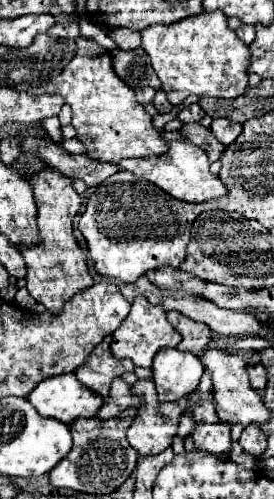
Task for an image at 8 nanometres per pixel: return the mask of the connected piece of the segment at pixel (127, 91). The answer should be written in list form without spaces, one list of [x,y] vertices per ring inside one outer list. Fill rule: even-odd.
[[[81,37],[76,39],[76,45],[76,56],[64,72],[43,86],[46,93],[62,94],[64,102],[72,108],[72,126],[78,132],[78,140],[86,146],[88,156],[98,158],[100,162],[118,164],[124,158],[164,154],[168,144],[162,138],[162,130],[152,126],[152,116],[136,100],[134,90],[114,74],[110,52]]]

